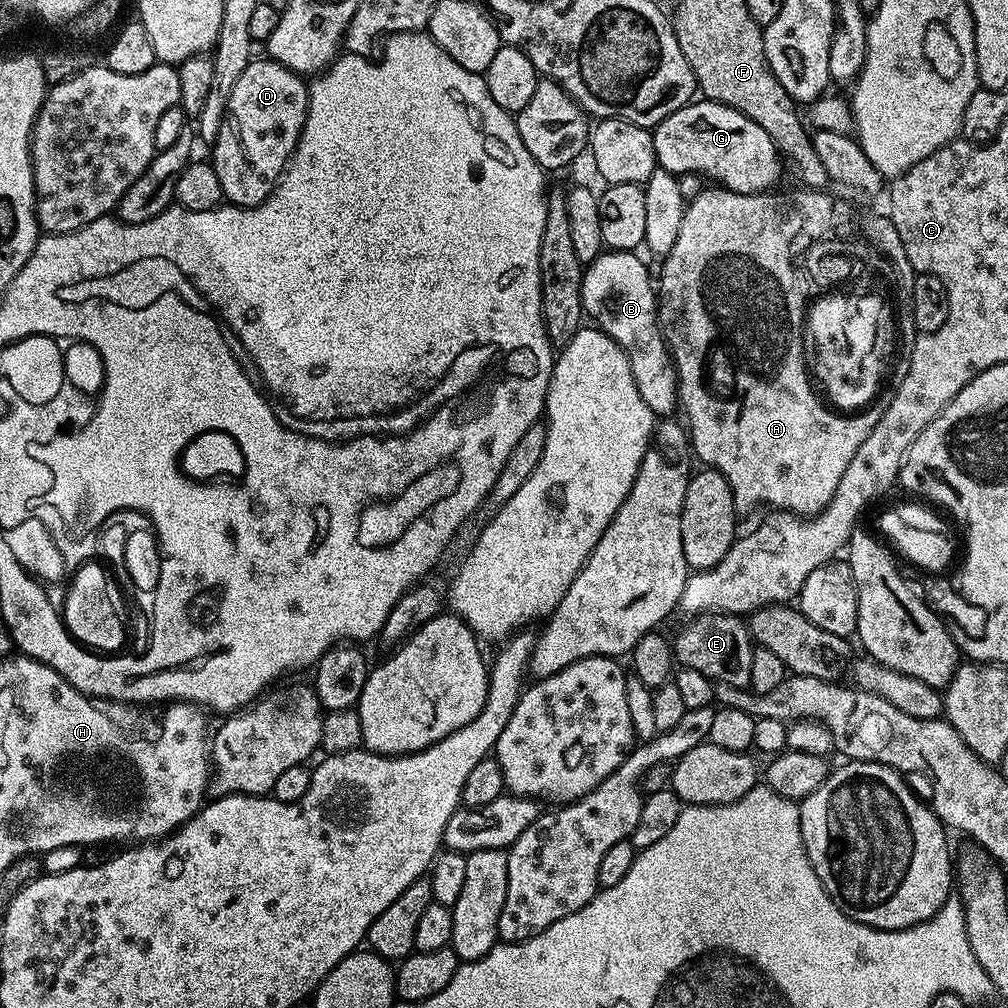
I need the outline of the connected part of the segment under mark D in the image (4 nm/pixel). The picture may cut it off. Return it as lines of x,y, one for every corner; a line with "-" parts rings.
254,58
250,61
230,94
218,138
210,148
210,163
214,174
218,174
218,183
227,203
237,204
239,208
253,208
275,190
296,151
307,113
305,77
276,60

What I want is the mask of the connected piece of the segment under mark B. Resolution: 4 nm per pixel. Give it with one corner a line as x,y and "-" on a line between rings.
605,250
587,264
582,278
580,305
584,307
585,317
600,331
614,338
626,354
642,402
646,402
657,417
668,418
678,408
676,366
660,330
658,292
654,287
653,273
652,276
648,273
647,266
636,255
632,250

